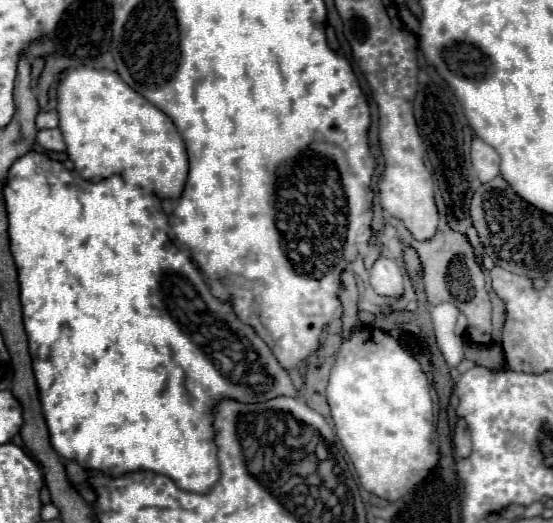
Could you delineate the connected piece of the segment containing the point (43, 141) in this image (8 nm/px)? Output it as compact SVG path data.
M60 128L38 130L36 140L38 140L38 144L40 144L44 150L54 150L54 152L66 150L66 144L64 144L64 138L62 138L62 134L60 134Z

